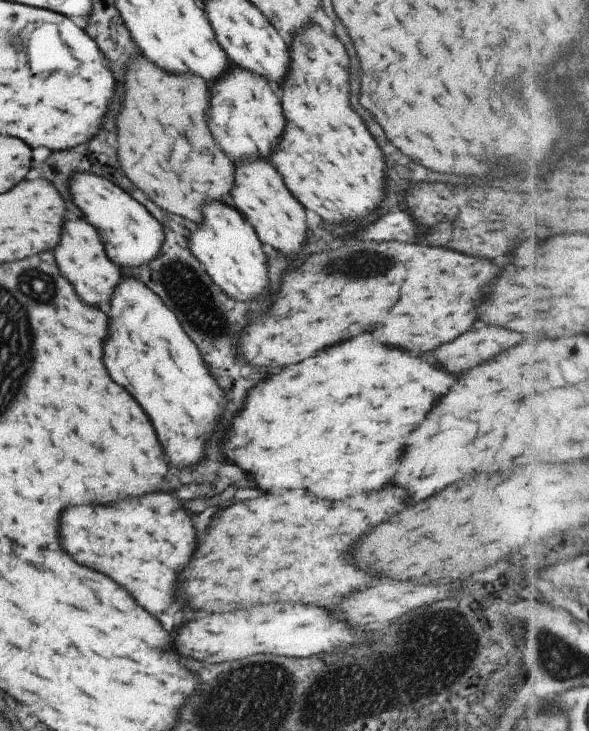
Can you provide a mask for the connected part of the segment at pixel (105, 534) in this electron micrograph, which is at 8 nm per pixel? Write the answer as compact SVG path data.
M148 494L144 498L132 498L130 502L116 502L112 506L72 506L64 512L60 526L64 550L80 564L108 574L114 582L130 590L130 594L148 610L152 616L166 612L178 594L178 574L188 566L196 550L196 530L190 514L184 508L172 512L170 494Z

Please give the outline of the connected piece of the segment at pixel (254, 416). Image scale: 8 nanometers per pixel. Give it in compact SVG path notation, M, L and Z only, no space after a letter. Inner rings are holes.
M360 334L358 338L352 338L352 340L346 340L342 342L340 346L330 346L328 350L322 350L318 356L314 358L308 358L300 364L292 364L292 366L286 366L282 372L266 378L266 382L262 380L258 384L258 388L250 390L250 396L254 396L254 400L248 396L246 398L246 404L242 408L242 412L236 416L230 432L228 432L228 438L226 438L226 456L236 462L240 468L244 468L246 472L250 472L256 480L256 484L266 490L266 492L272 492L272 494L284 494L286 490L310 490L312 494L320 494L320 498L332 498L332 500L342 500L344 496L354 496L354 494L364 494L364 492L374 492L374 490L380 490L388 484L394 482L394 476L396 476L396 470L398 470L398 464L400 464L400 458L404 454L404 446L408 442L408 436L412 430L418 428L418 424L426 418L426 414L430 412L430 408L434 406L434 402L438 398L442 398L450 384L456 382L456 376L446 372L444 368L438 368L434 366L430 360L426 358L418 358L418 356L412 356L410 352L406 350L400 350L400 348L394 348L394 346L386 346L382 344L380 340L376 340L374 336L370 334ZM418 362L420 362L420 394L418 394Z

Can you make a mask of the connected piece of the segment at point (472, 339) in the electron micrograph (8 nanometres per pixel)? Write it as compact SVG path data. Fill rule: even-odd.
M482 326L456 338L454 342L440 346L436 352L432 352L432 358L446 370L460 372L492 360L522 340L524 336L518 332L498 326Z

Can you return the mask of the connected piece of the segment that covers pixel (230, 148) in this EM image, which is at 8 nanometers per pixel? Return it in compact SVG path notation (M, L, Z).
M232 64L230 72L226 72L212 86L212 100L208 110L208 124L212 136L224 154L230 154L234 160L248 158L267 158L280 144L284 132L284 114L280 106L280 98L274 94L264 78L256 78L248 74L244 68Z

